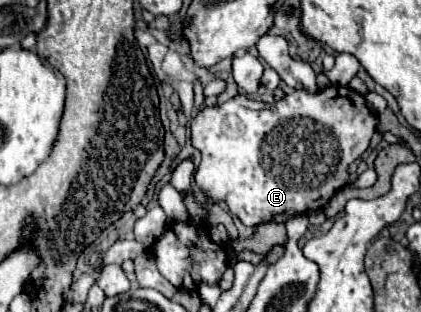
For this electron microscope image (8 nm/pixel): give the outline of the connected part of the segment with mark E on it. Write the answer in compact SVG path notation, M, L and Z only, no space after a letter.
M328 85L314 93L294 91L272 107L262 107L248 95L236 95L230 101L214 107L204 107L190 123L190 141L202 153L200 167L194 175L196 183L206 189L210 199L224 199L230 213L246 227L278 221L286 223L296 215L322 211L332 195L352 183L348 165L362 157L374 135L378 117L368 101L350 87Z

